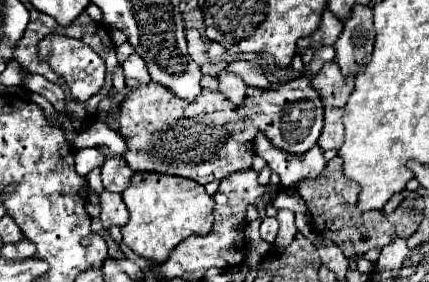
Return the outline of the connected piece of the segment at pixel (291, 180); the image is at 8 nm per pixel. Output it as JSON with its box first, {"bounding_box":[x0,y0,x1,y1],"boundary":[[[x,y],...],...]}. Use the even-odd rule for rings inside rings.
{"bounding_box":[254,132,326,188],"boundary":[[[262,132],[254,138],[254,150],[268,162],[272,172],[280,176],[280,184],[284,188],[292,188],[306,178],[316,178],[326,166],[320,146],[312,146],[306,154],[290,154],[286,150],[278,150]]]}

